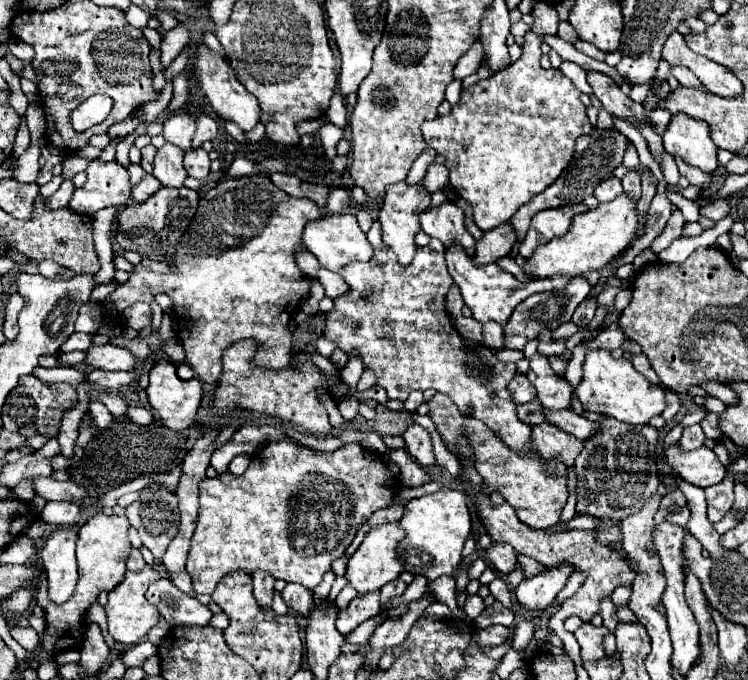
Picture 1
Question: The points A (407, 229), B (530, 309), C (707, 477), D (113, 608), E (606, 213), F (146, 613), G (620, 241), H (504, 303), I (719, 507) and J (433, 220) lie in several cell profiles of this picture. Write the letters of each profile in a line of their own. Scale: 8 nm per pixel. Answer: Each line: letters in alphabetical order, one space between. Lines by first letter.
A
B
C
D F
E G
H
I
J

